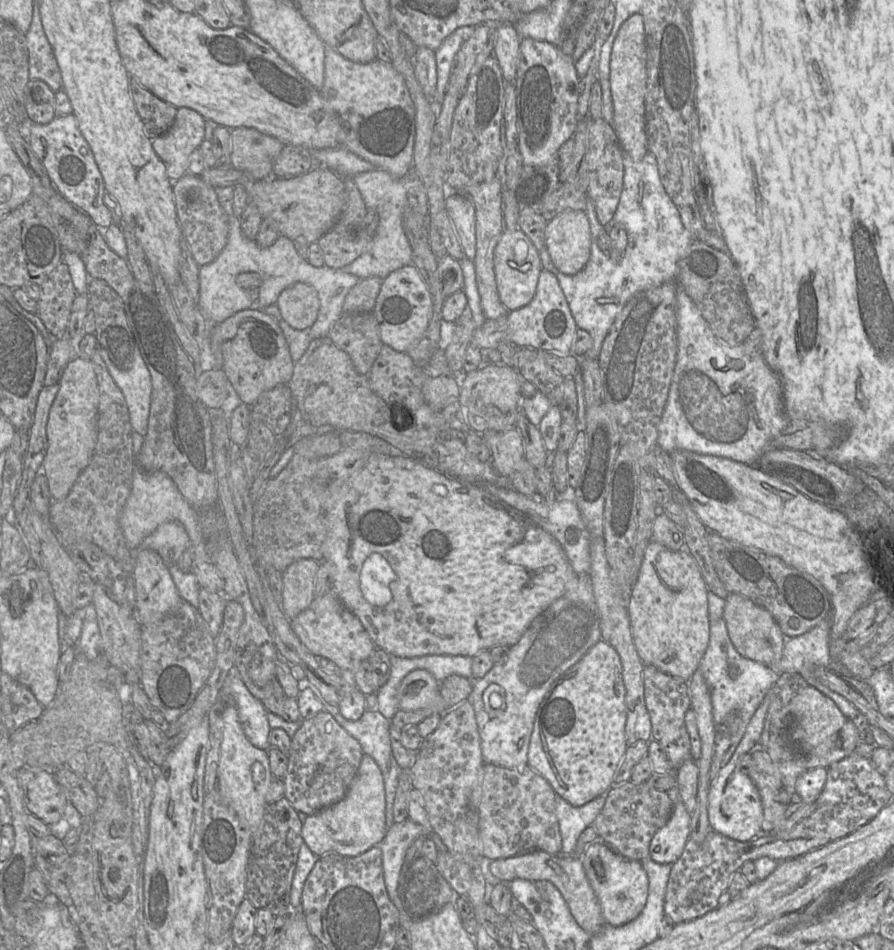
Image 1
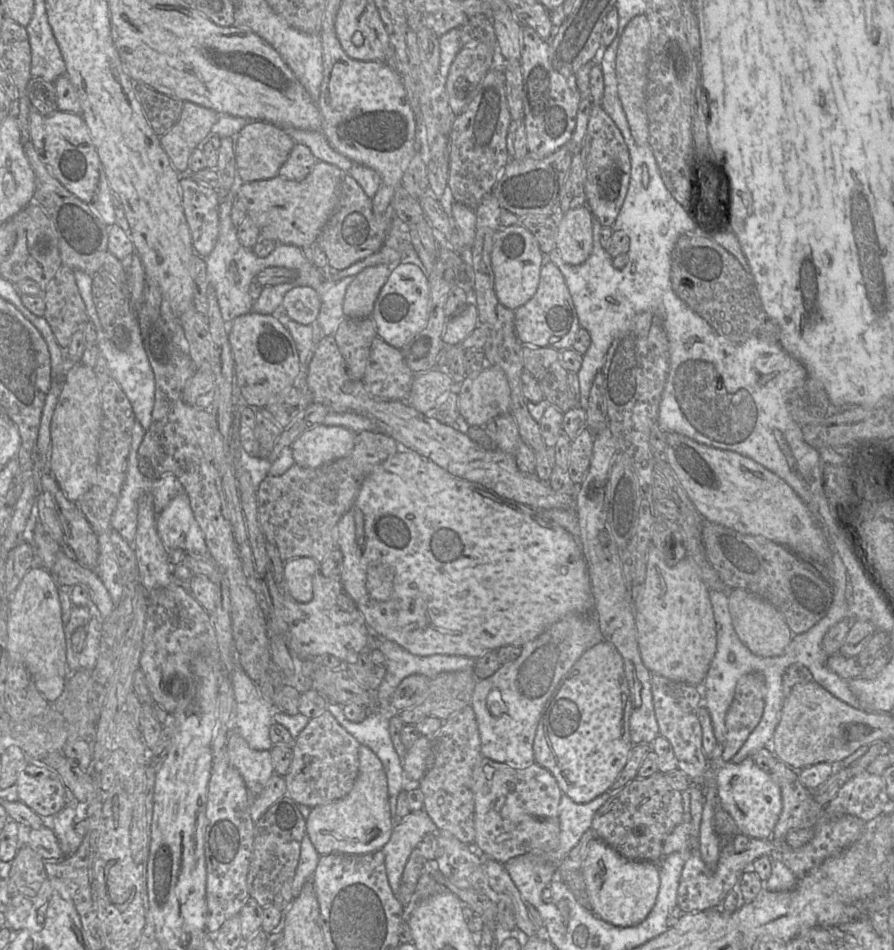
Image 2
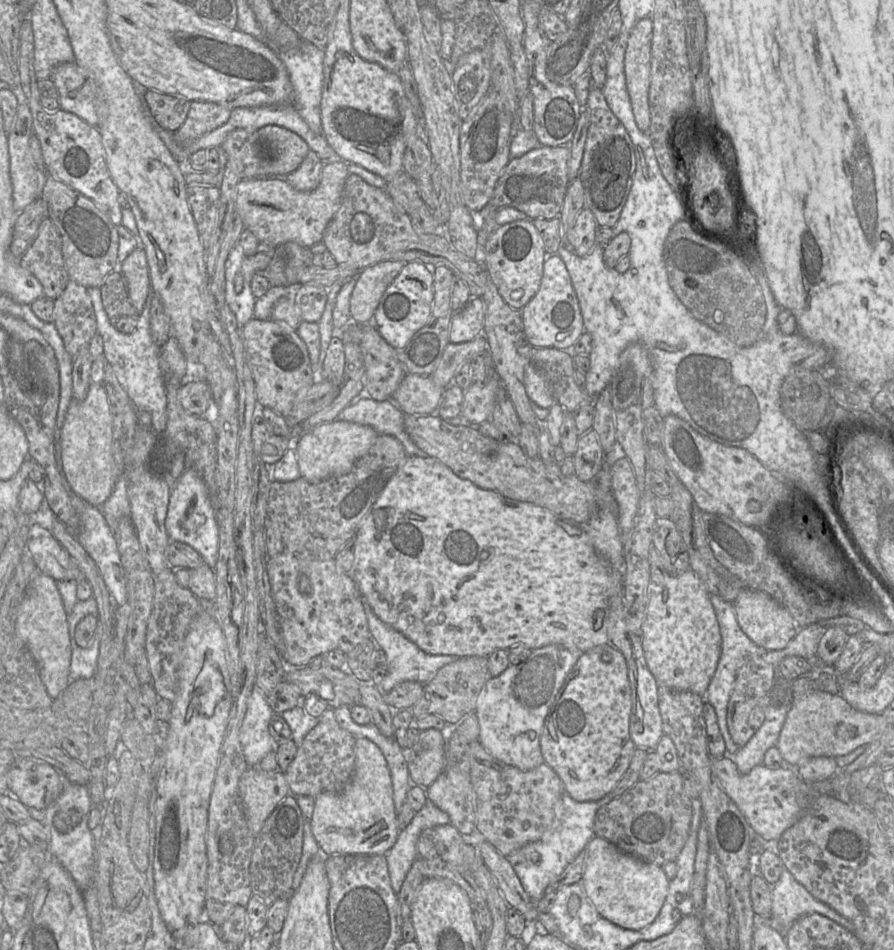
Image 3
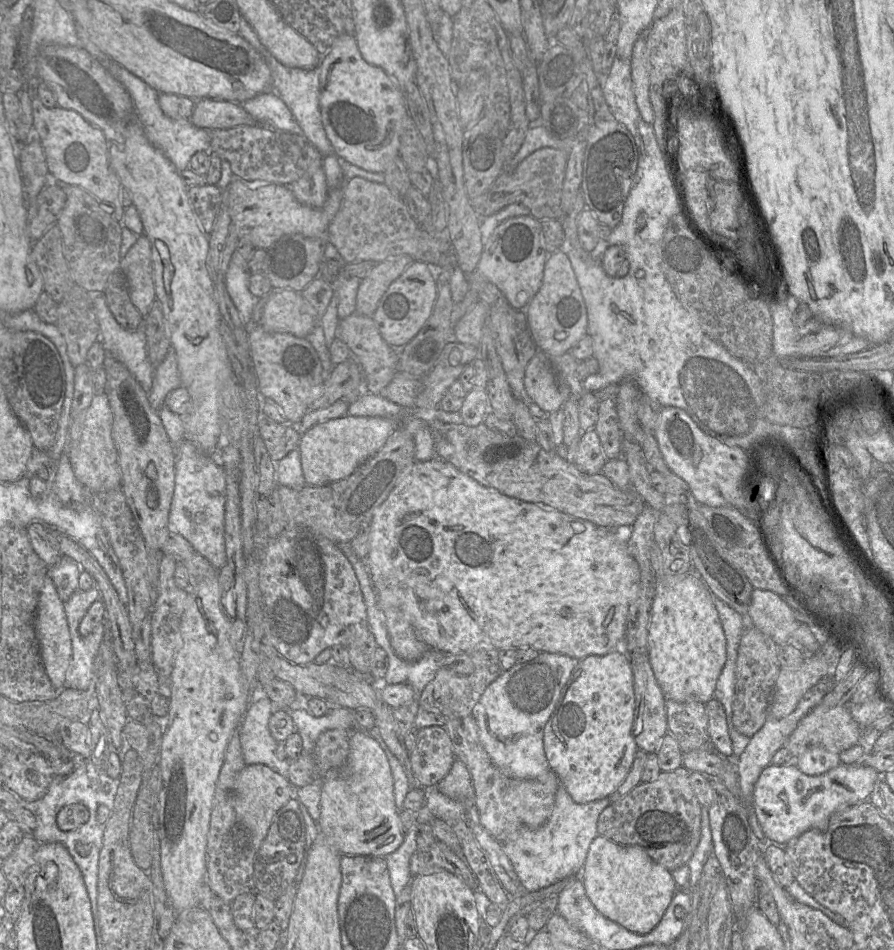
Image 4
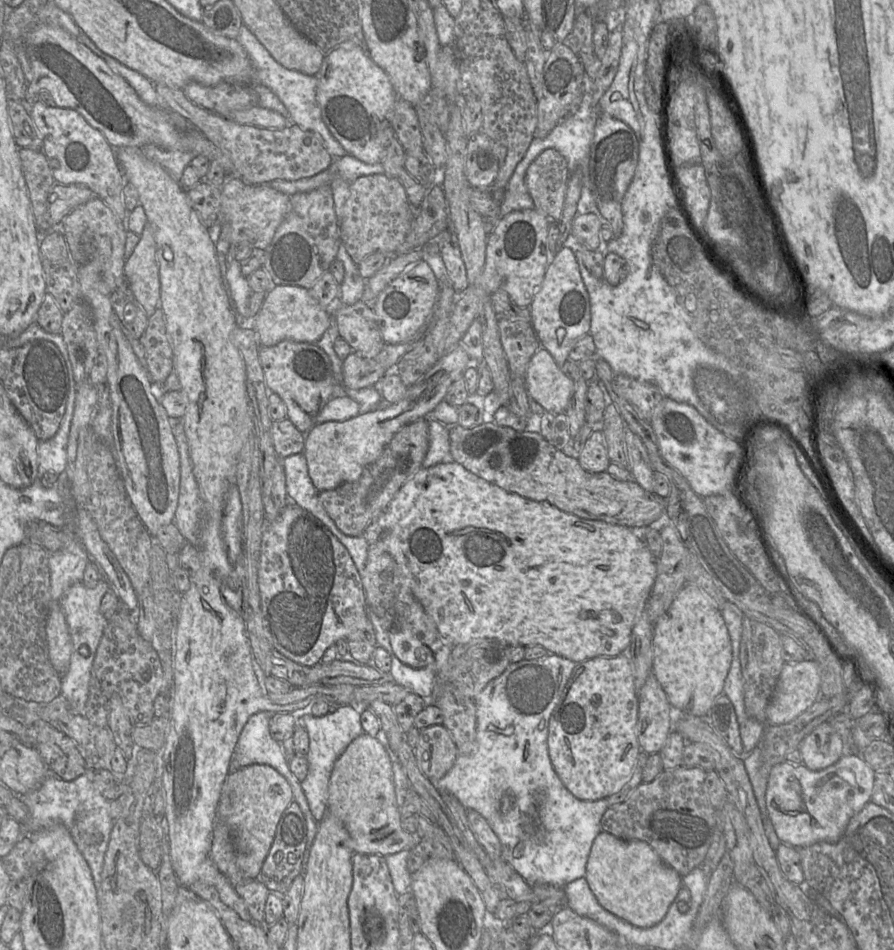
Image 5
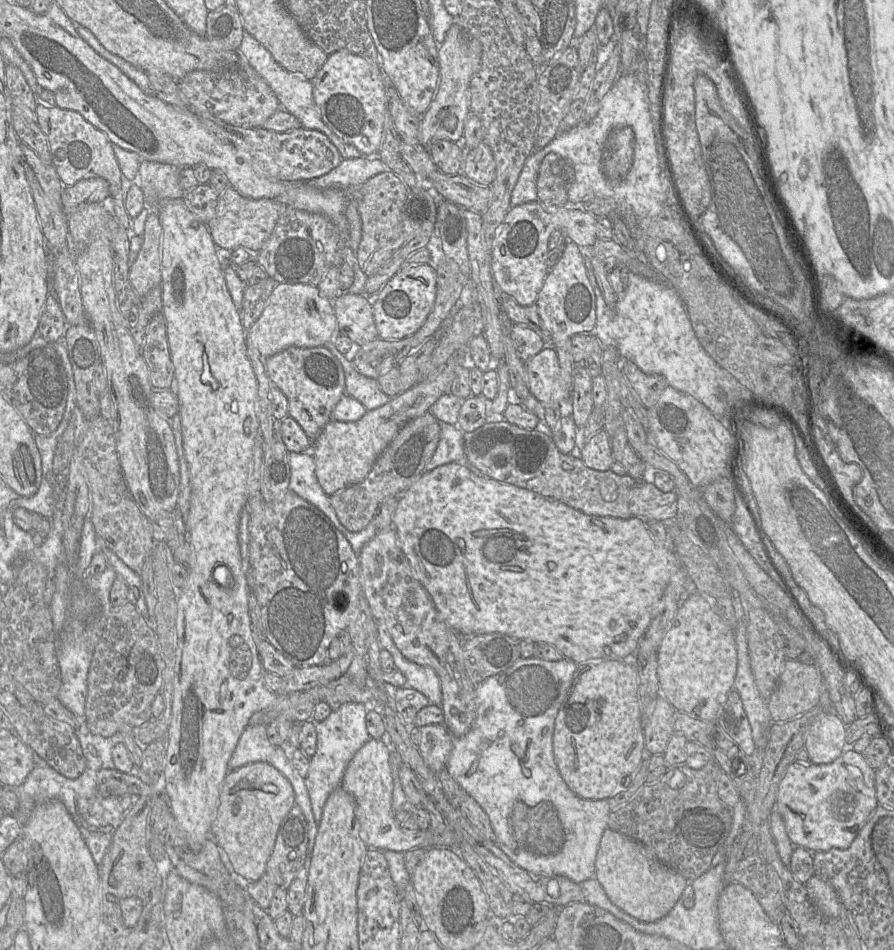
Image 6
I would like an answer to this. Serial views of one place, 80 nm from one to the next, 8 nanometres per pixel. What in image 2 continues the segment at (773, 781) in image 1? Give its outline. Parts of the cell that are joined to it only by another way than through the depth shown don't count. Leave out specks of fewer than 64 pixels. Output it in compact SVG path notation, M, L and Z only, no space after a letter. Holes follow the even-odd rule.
M777 759L769 774L779 785L783 802L779 820L769 838L775 841L776 851L773 845L769 857L781 861L796 878L801 878L825 859L847 851L861 837L866 823L852 815L844 815L839 818L827 815L824 806L815 801L813 790L807 789L799 780L798 771ZM802 828L813 828L814 837L802 847L794 849L787 844L786 836L790 831Z

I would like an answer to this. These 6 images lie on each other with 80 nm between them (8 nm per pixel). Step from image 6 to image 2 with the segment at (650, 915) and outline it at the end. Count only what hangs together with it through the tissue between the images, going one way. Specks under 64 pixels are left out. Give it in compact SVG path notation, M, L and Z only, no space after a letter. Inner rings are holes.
M597 837L589 846L581 871L589 908L614 926L629 927L641 923L655 905L660 885L659 868L655 862L627 859Z

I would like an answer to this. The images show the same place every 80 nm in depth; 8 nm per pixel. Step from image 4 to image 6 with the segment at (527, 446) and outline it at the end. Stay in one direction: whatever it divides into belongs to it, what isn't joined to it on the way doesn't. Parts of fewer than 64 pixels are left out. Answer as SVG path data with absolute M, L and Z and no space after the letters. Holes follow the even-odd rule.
M505 420L486 422L475 431L464 432L463 448L465 463L473 466L481 475L560 501L587 515L621 519L637 518L643 522L659 522L674 520L677 512L677 495L674 491L663 493L651 481L637 480L628 474L619 476L611 470L590 469L581 459L561 453L554 444L551 433L525 430Z

